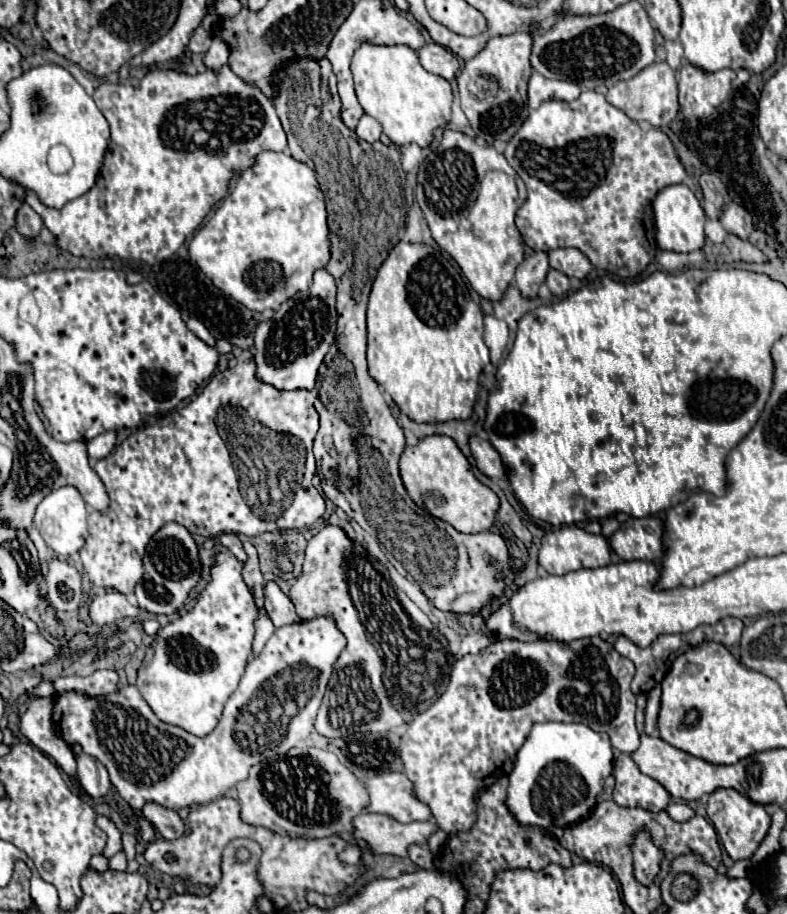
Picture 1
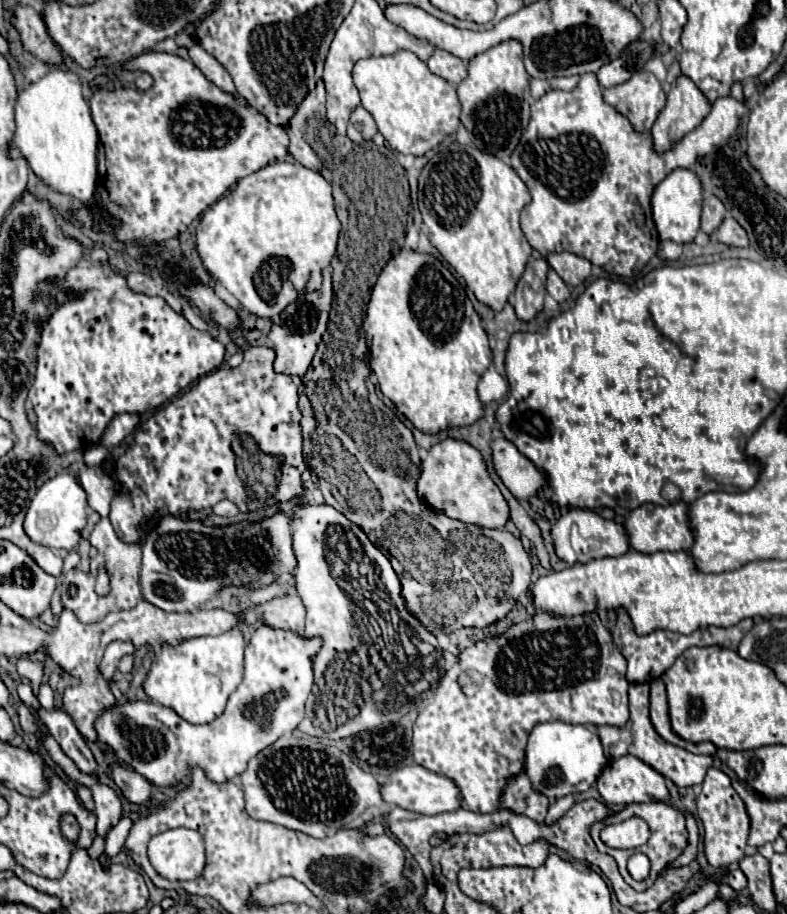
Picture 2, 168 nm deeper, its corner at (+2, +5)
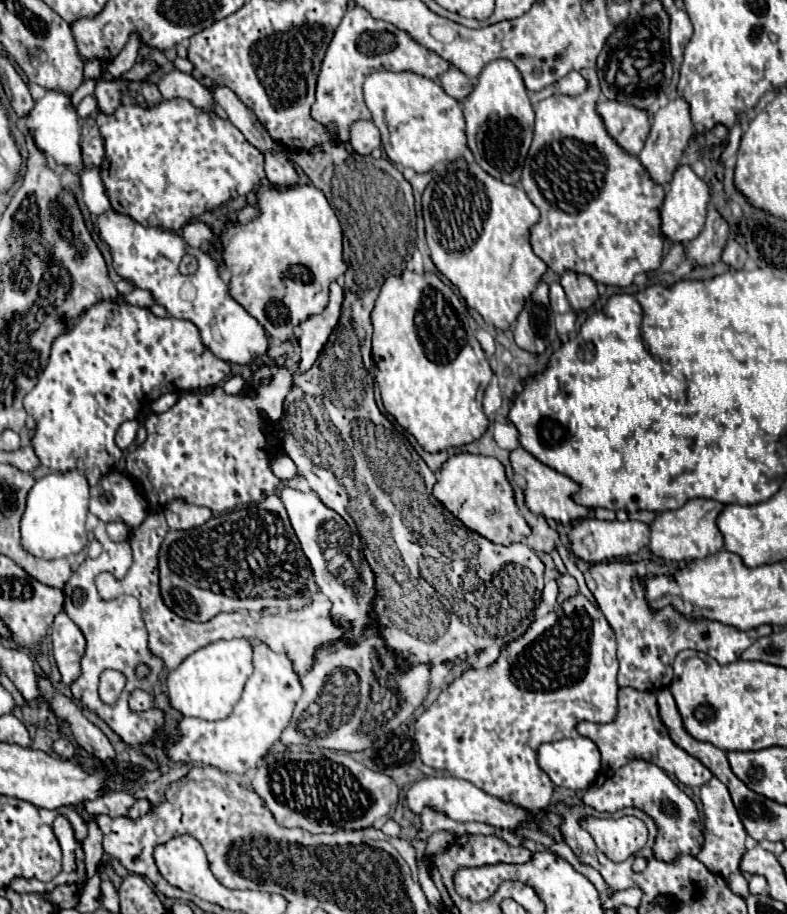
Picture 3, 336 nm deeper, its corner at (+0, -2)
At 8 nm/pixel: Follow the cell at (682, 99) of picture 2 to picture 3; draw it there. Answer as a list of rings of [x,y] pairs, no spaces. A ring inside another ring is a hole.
[[[676,97],[666,107],[658,109],[658,113],[652,119],[652,131],[646,139],[646,145],[638,155],[638,159],[648,169],[650,177],[654,181],[664,183],[664,185],[672,181],[672,175],[678,167],[678,161],[680,161],[680,157],[682,157],[682,153],[684,153],[692,135],[694,135],[694,127],[692,127],[692,119],[690,119],[690,105],[688,105],[686,99]]]

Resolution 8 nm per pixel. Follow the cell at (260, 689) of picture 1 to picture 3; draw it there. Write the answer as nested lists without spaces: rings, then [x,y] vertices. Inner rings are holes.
[[[268,645],[254,647],[254,673],[244,685],[244,693],[234,711],[220,721],[202,721],[182,717],[176,725],[176,739],[164,751],[172,761],[192,761],[194,765],[212,765],[224,773],[246,773],[280,741],[282,731],[288,727],[294,707],[302,695],[300,677],[294,671],[286,653],[274,653]]]

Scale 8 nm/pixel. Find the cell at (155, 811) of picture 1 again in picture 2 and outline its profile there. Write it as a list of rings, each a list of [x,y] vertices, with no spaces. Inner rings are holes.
[[[112,764],[110,776],[130,802],[134,802],[134,804],[146,804],[148,802],[152,790],[150,790],[150,782],[146,778],[142,778],[134,770],[128,770],[122,764]]]

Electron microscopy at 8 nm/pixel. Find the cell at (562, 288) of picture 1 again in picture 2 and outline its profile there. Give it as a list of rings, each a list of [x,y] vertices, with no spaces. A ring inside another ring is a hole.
[[[550,270],[548,272],[548,294],[556,300],[556,302],[564,302],[568,296],[570,296],[570,290],[568,290],[568,286],[564,284],[564,280],[554,272],[554,270]]]

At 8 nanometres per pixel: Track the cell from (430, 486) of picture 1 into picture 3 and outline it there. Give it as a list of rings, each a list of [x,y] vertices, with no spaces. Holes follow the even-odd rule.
[[[458,453],[452,455],[438,471],[438,481],[432,489],[432,495],[456,517],[460,519],[470,531],[480,533],[482,537],[490,539],[492,543],[510,545],[520,541],[530,533],[526,521],[518,513],[514,503],[514,491],[504,475],[504,467],[494,457],[472,455],[472,453]]]

